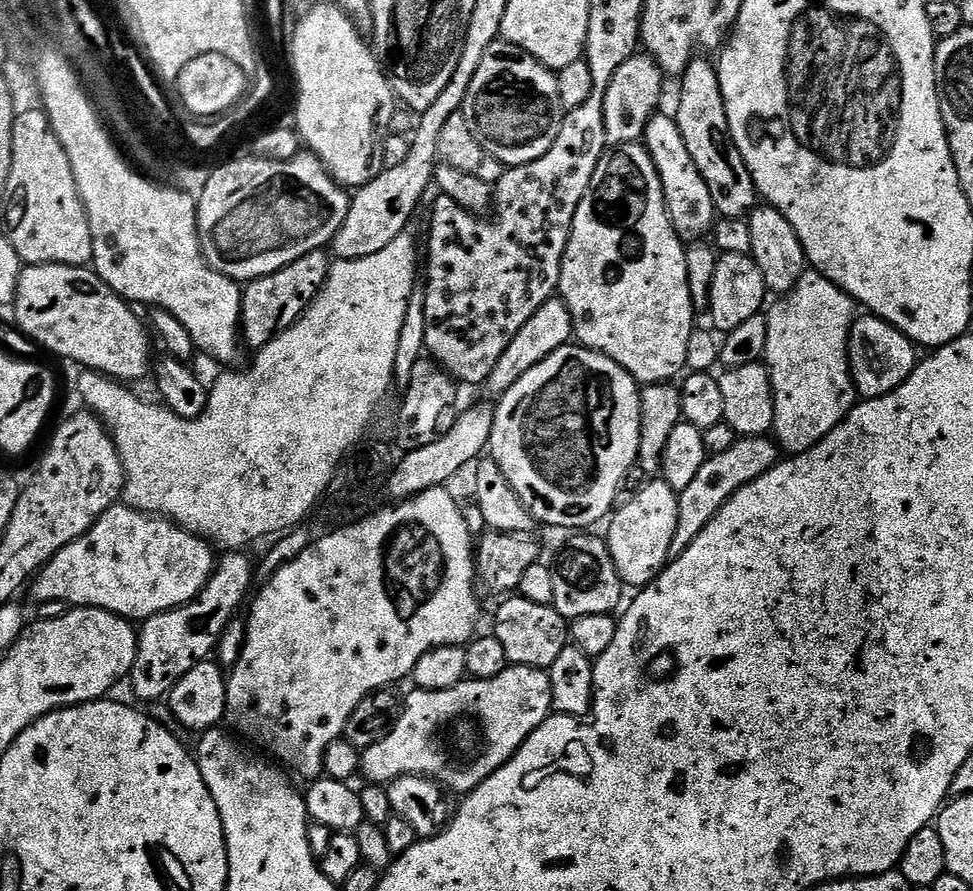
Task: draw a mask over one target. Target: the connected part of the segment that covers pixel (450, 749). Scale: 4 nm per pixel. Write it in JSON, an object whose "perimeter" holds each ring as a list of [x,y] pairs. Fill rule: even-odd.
{"perimeter":[[[509,666],[505,672],[498,674],[498,678],[465,678],[450,690],[412,690],[403,701],[394,730],[390,730],[390,734],[386,734],[382,742],[374,742],[374,746],[363,749],[360,758],[362,776],[365,776],[363,779],[387,786],[399,776],[430,776],[436,783],[444,785],[449,793],[471,794],[491,776],[496,775],[497,770],[511,760],[512,755],[519,752],[523,744],[527,744],[529,736],[549,719],[551,712],[550,678],[543,668]]]}

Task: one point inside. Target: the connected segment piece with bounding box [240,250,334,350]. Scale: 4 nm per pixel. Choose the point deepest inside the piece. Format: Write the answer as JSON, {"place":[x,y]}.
{"place":[269,305]}

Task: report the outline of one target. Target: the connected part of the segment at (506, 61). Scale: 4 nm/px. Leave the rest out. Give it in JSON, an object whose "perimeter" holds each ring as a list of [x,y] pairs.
{"perimeter":[[[503,38],[495,40],[482,57],[474,82],[466,90],[462,111],[474,138],[505,166],[542,158],[554,146],[565,114],[558,98],[556,72]]]}

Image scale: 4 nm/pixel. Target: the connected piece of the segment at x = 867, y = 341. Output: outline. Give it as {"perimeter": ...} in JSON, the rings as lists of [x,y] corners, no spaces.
{"perimeter":[[[857,315],[848,335],[848,364],[852,367],[852,380],[861,397],[871,398],[890,394],[915,370],[918,363],[917,345],[904,336],[892,324],[879,316]]]}

